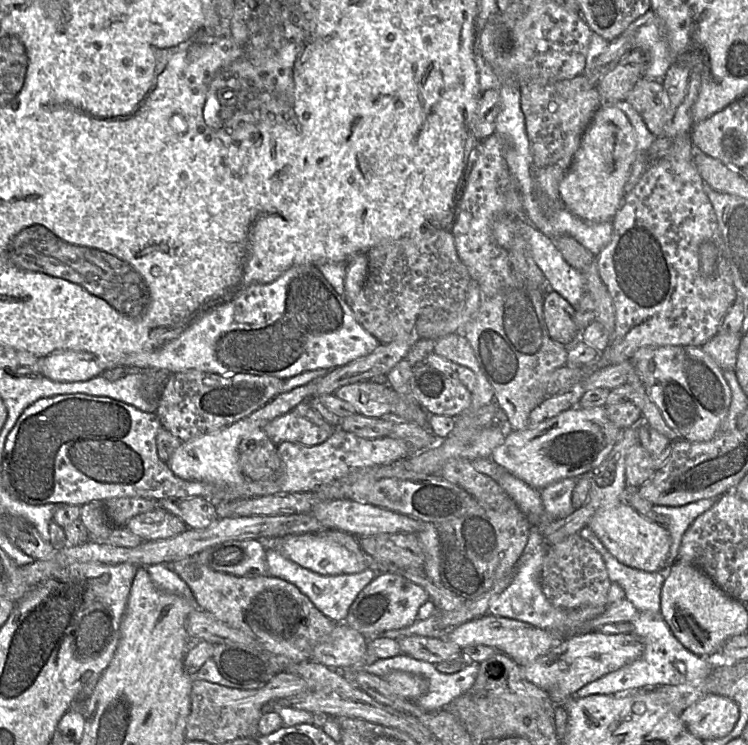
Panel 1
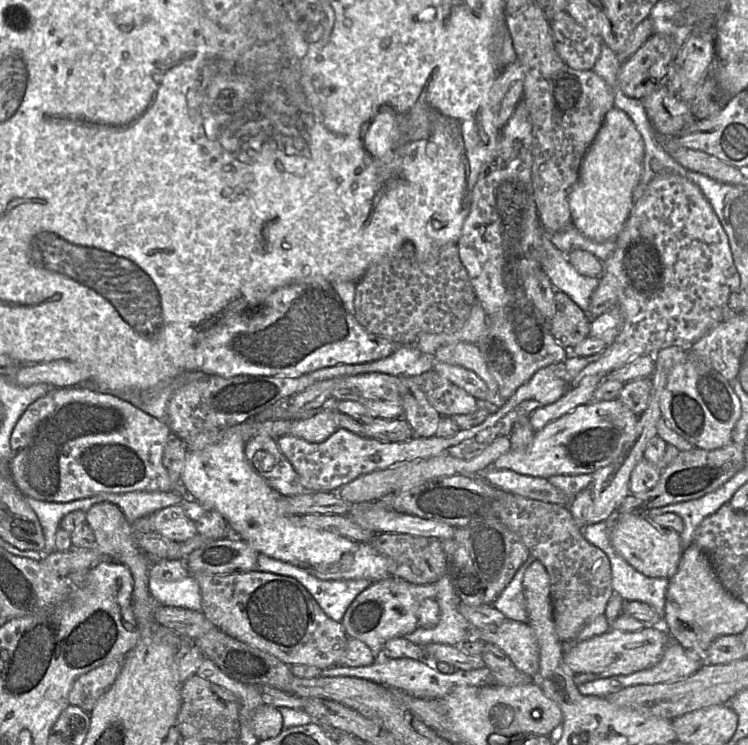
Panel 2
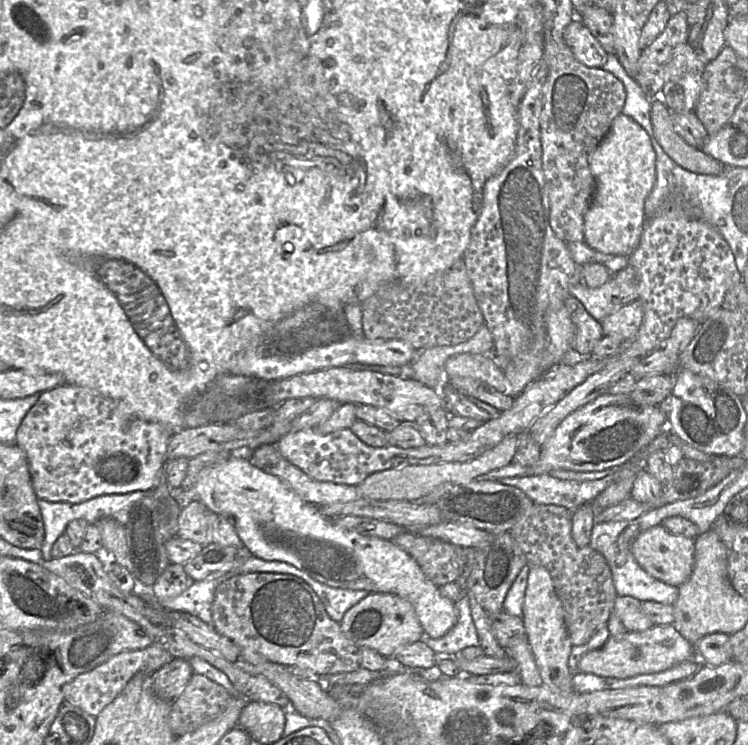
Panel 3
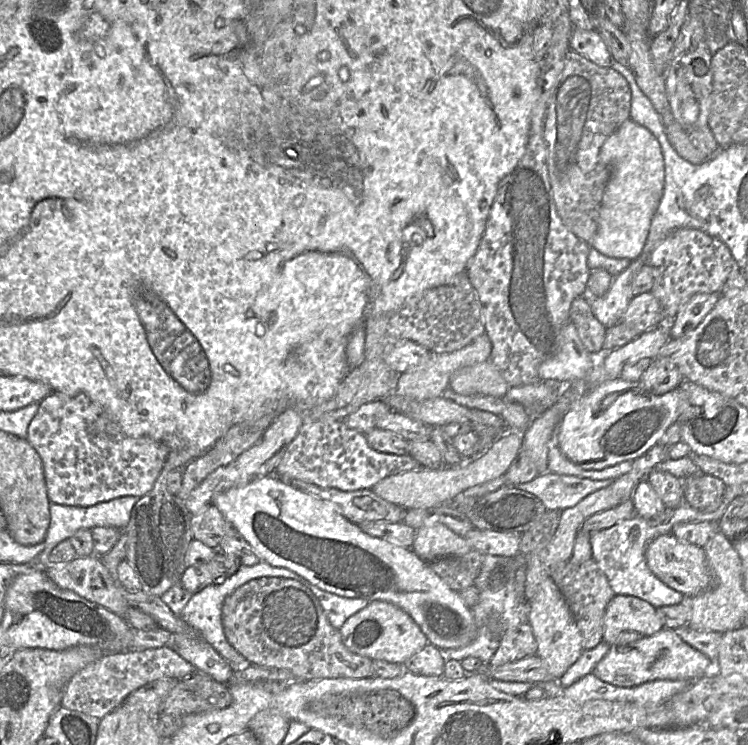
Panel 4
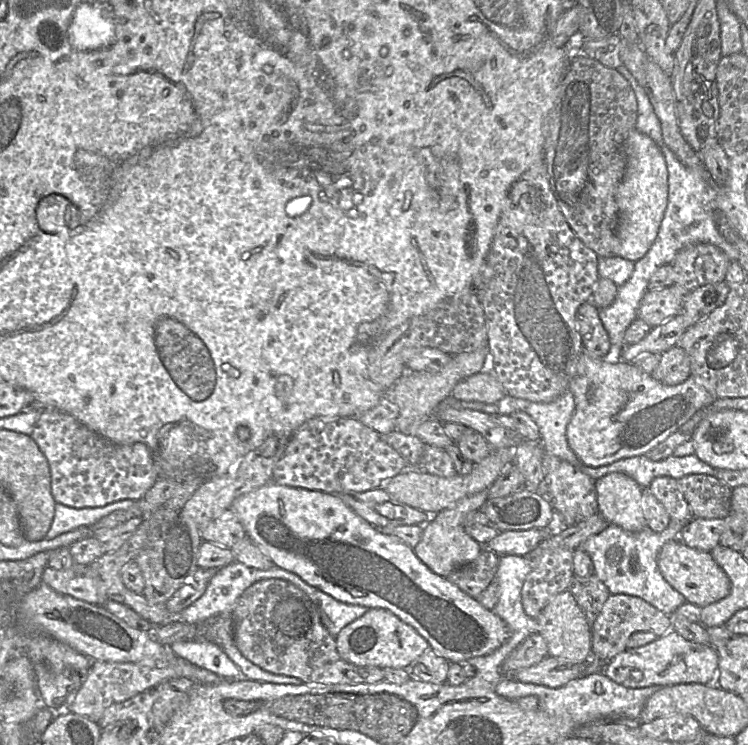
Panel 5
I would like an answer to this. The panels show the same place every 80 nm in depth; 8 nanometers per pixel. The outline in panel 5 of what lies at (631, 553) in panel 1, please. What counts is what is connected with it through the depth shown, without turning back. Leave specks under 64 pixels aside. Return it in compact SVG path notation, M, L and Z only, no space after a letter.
M679 539L670 540L662 546L657 562L664 579L682 594L687 602L698 607L717 602L730 593L730 580L711 554L688 547Z

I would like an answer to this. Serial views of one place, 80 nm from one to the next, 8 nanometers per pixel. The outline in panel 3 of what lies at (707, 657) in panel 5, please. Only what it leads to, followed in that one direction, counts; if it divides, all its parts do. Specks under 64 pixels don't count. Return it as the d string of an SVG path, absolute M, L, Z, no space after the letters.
M657 626L642 631L610 635L604 645L584 653L578 662L578 671L600 677L625 679L640 674L667 670L674 665L691 660L695 650L672 626Z

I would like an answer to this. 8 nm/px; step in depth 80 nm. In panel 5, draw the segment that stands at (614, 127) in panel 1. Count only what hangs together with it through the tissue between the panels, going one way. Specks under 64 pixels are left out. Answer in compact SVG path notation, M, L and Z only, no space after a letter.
M633 129L624 142L626 169L616 192L618 219L615 256L639 260L658 234L668 201L668 170L657 144L646 134Z

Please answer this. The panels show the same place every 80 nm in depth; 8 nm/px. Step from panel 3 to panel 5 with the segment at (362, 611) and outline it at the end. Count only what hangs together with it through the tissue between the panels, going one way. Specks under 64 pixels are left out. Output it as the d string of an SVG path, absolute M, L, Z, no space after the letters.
M370 608L360 618L345 626L336 637L339 655L356 666L378 668L408 668L430 648L427 640L412 626L403 622L389 610Z

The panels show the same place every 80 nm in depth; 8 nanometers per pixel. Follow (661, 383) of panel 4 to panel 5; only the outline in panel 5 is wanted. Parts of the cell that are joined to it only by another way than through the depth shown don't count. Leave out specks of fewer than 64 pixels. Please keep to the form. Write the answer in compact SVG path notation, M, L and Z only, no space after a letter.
M673 346L662 353L657 367L650 373L657 381L665 385L677 385L689 378L691 362L687 352Z

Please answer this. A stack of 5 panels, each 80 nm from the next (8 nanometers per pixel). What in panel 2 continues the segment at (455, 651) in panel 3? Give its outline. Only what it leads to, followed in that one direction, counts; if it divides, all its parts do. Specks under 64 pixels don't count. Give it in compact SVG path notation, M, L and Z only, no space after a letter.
M447 575L434 584L440 607L440 620L433 628L419 626L405 638L418 645L441 643L460 646L468 639L470 624L459 611L460 599L455 593Z

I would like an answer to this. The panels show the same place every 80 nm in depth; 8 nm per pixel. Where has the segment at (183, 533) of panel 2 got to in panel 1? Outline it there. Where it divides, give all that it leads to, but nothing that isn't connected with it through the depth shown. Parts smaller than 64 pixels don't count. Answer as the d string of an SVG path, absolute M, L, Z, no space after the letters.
M162 508L137 515L121 527L126 527L144 541L170 538L188 528L179 517Z

